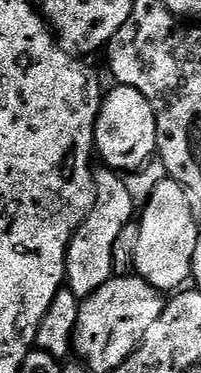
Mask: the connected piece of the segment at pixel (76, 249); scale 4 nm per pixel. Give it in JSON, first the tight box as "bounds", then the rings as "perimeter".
{"bounds":[66,166,137,298],"perimeter":[[[99,166],[93,172],[95,178],[95,201],[87,211],[87,219],[73,234],[67,247],[66,287],[74,296],[80,298],[92,296],[105,282],[109,282],[115,271],[113,266],[113,242],[133,223],[137,216],[137,205],[129,198],[129,188],[125,186],[123,176],[114,168]]]}

